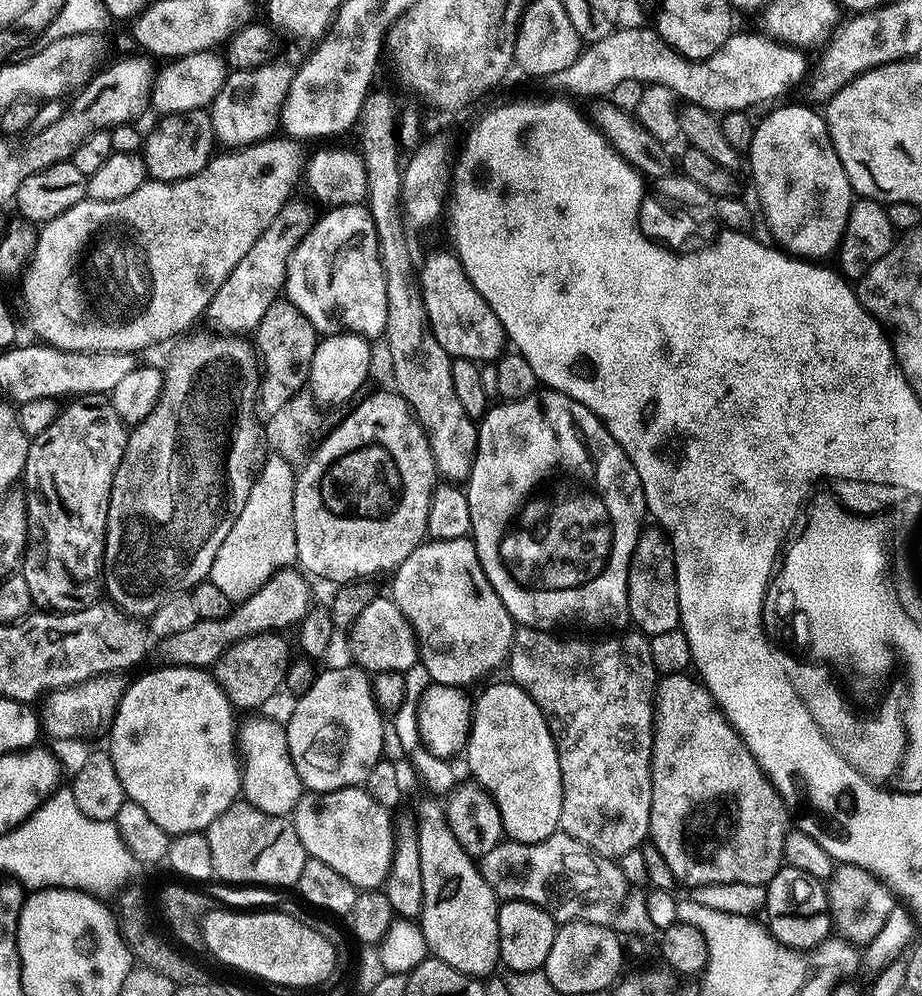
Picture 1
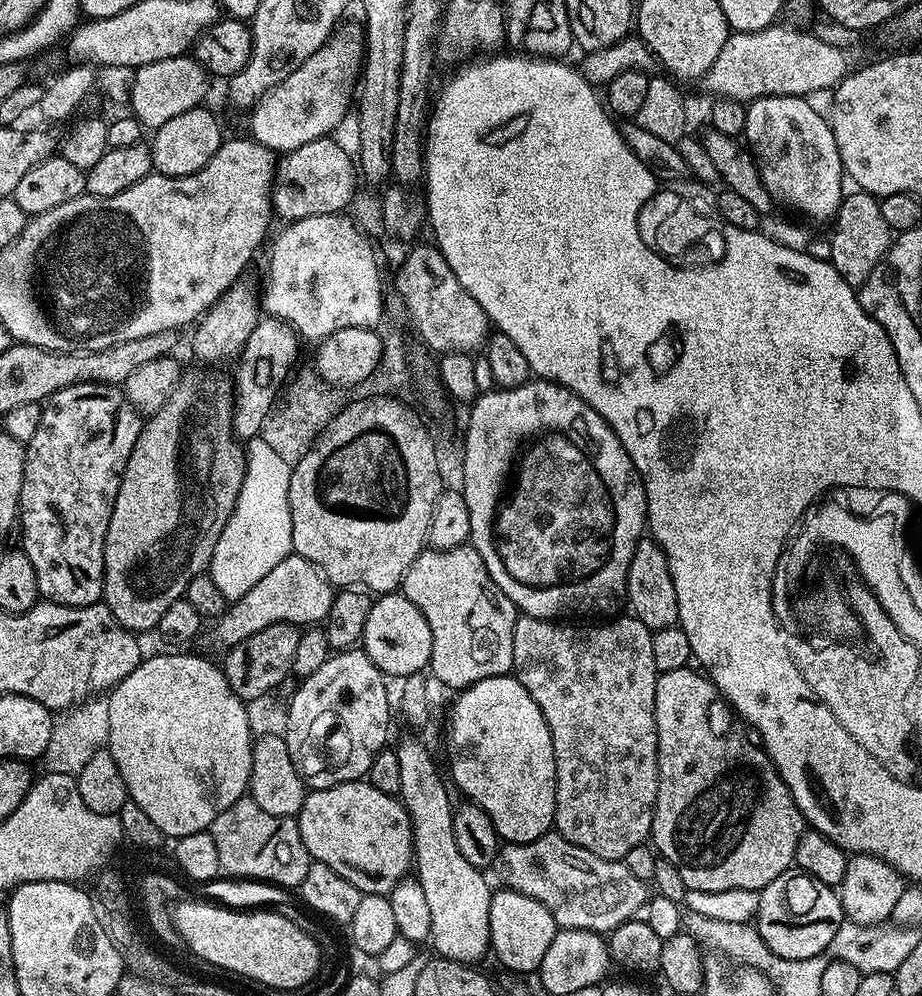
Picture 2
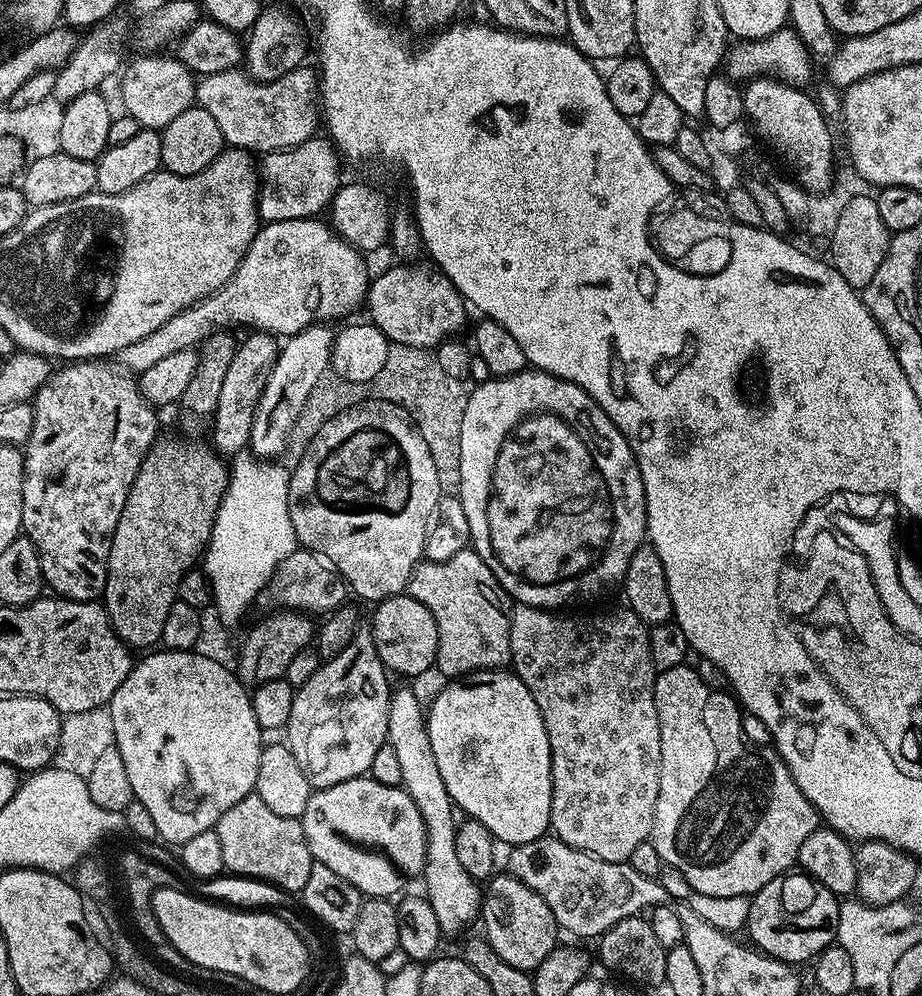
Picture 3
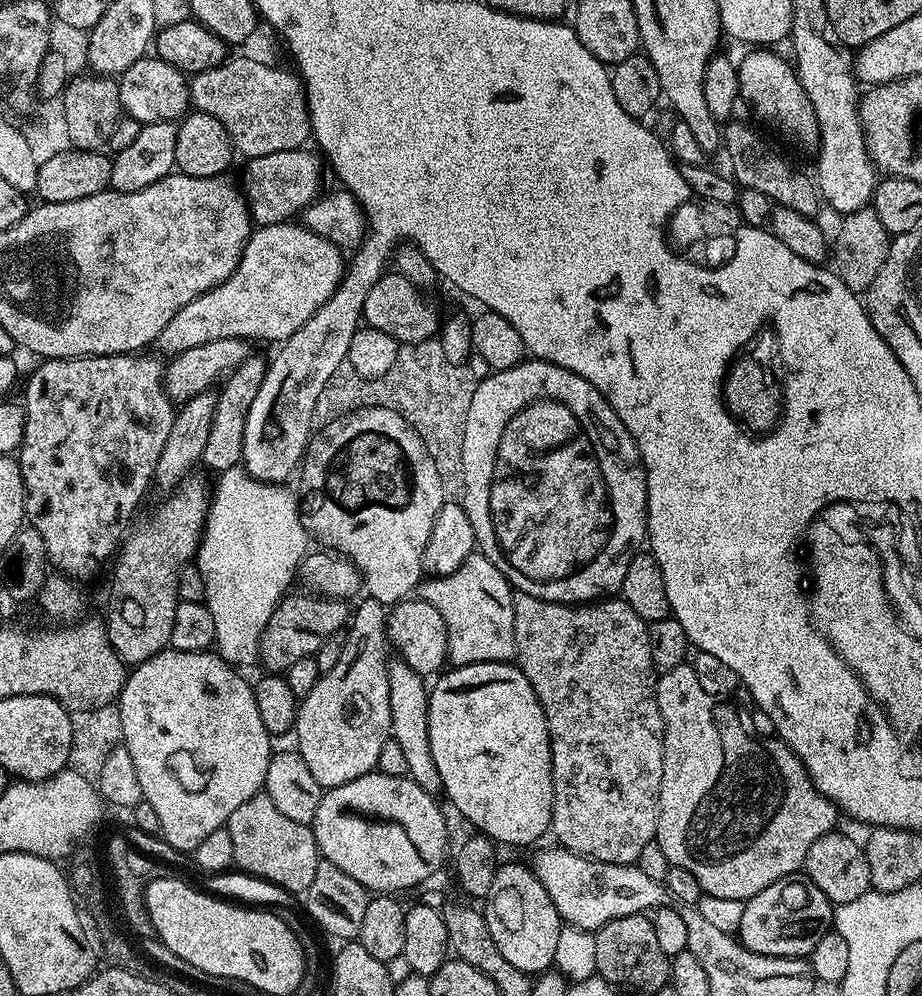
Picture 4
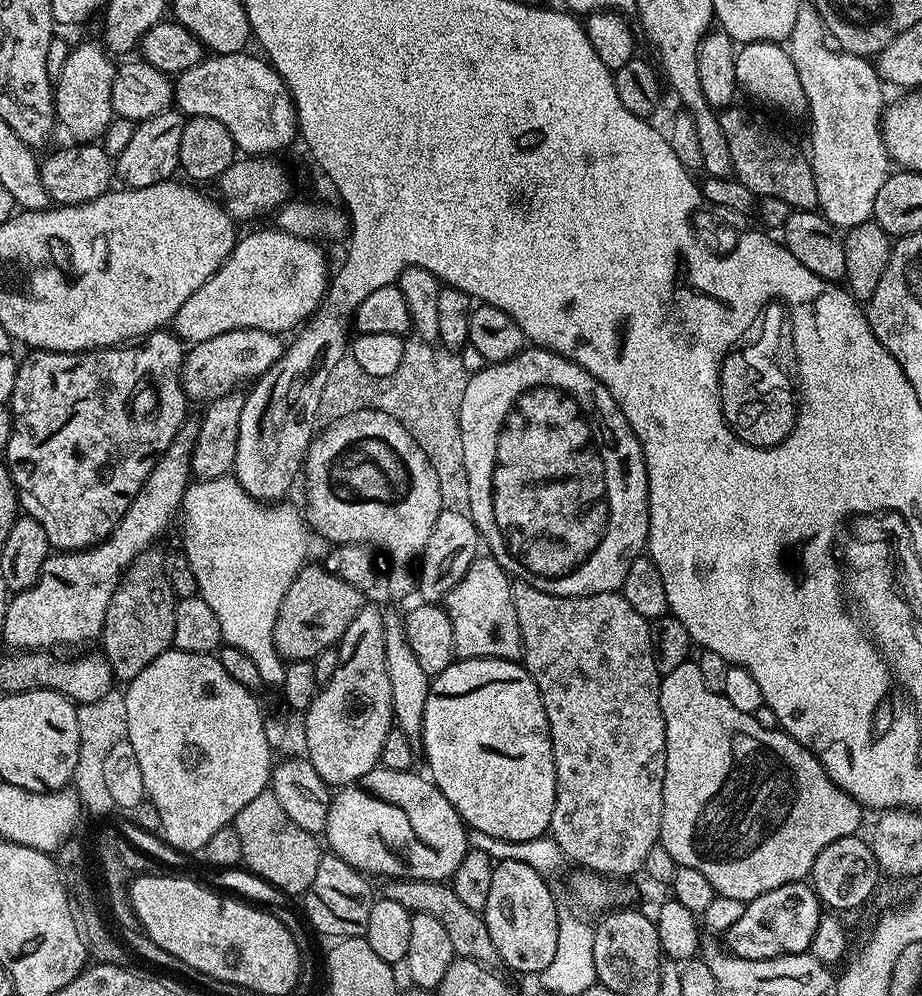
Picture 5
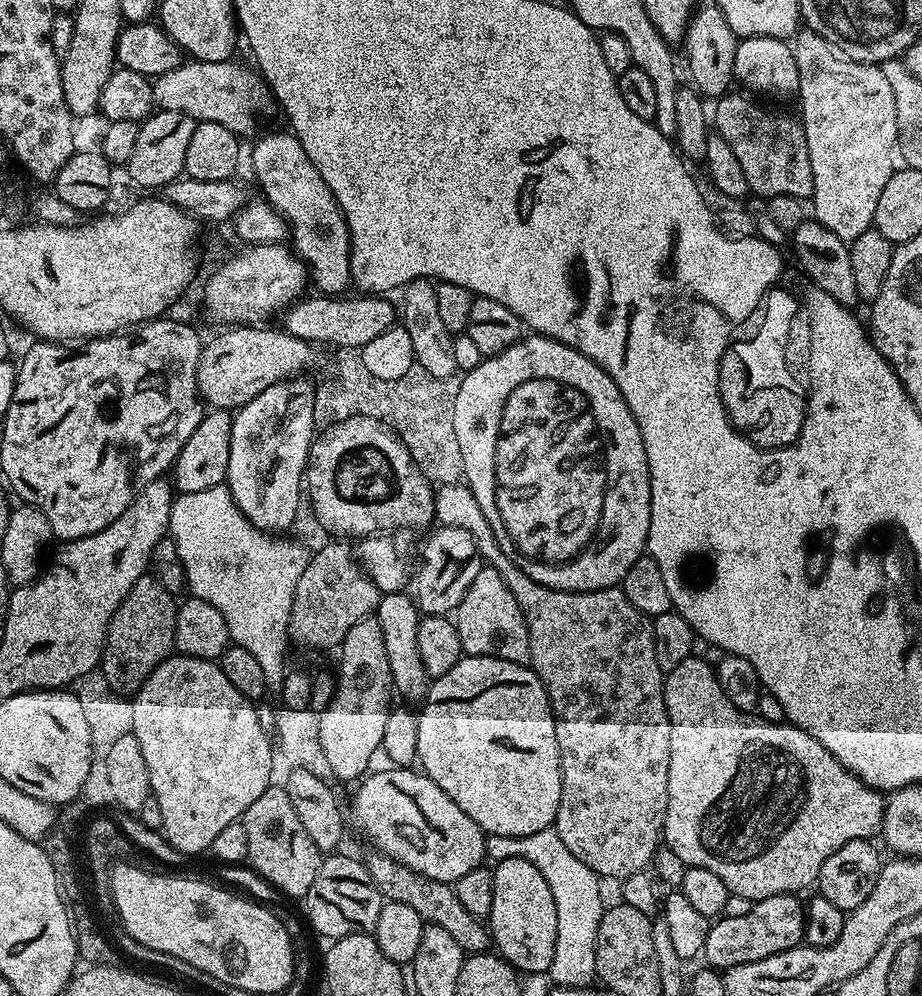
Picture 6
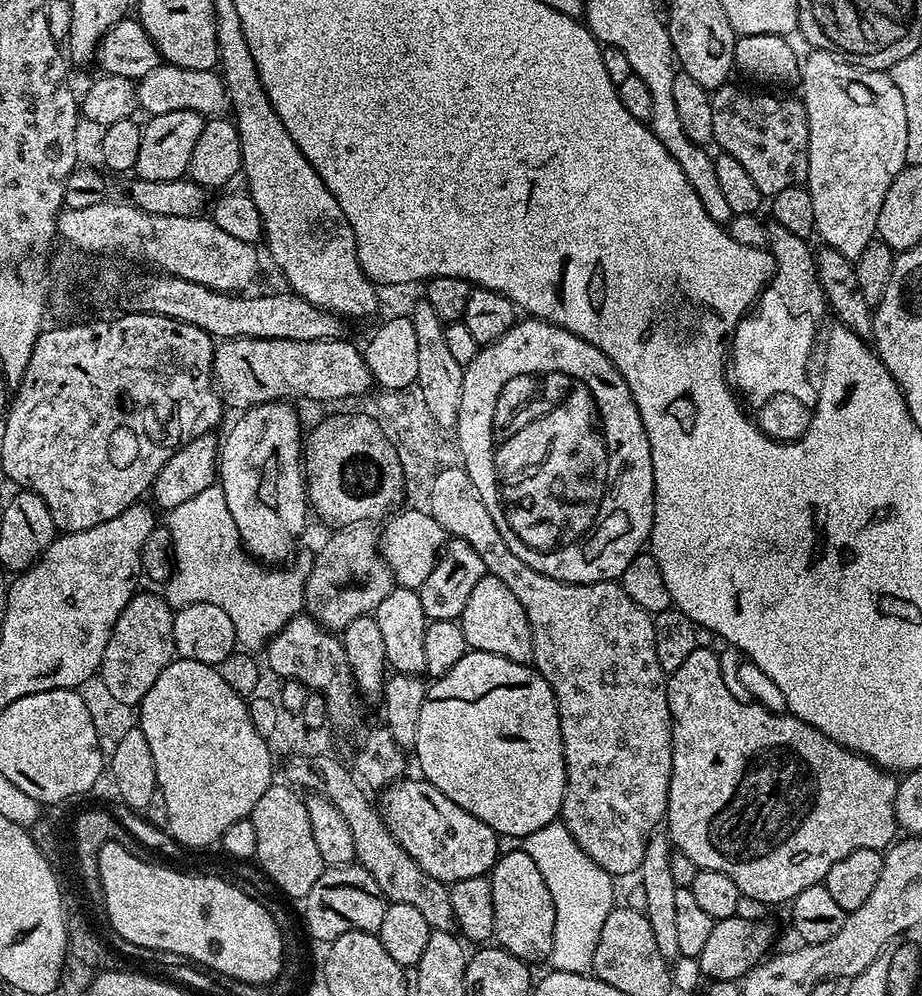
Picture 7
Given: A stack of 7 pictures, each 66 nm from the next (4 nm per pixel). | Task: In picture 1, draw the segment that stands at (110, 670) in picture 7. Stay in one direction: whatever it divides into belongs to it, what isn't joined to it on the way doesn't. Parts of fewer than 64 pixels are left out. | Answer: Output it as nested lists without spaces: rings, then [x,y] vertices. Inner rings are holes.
[[[216,338],[220,340],[204,340],[193,346],[189,352],[184,352],[164,375],[164,389],[159,402],[146,419],[131,429],[128,435],[128,446],[120,468],[116,471],[110,494],[108,507],[108,533],[104,539],[104,579],[106,581],[106,596],[111,603],[126,616],[133,618],[151,618],[163,604],[174,596],[191,593],[196,584],[209,579],[214,566],[214,558],[218,554],[218,546],[226,542],[226,534],[230,534],[230,526],[238,522],[238,514],[242,514],[242,506],[246,506],[246,498],[250,498],[252,481],[258,471],[256,447],[262,444],[262,428],[254,415],[256,386],[260,383],[258,357],[253,345],[244,338]]]

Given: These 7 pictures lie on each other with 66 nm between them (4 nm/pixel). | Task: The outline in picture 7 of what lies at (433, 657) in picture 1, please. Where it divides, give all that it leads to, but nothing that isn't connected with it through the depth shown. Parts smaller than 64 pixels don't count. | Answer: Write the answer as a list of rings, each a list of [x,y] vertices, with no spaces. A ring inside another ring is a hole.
[[[485,574],[482,582],[470,590],[470,598],[466,598],[466,610],[462,610],[458,622],[462,626],[462,634],[466,634],[471,651],[489,652],[510,658],[510,662],[532,664],[534,646],[526,610],[522,610],[522,602],[518,602],[514,593],[503,582],[498,582],[498,578]]]

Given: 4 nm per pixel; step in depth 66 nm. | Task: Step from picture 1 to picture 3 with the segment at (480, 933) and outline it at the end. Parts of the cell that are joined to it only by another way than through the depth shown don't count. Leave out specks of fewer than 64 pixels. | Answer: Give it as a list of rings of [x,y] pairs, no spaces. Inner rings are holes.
[[[412,688],[391,689],[388,698],[388,738],[386,741],[394,746],[402,766],[402,787],[414,798],[414,806],[418,806],[418,814],[422,814],[428,845],[426,846],[426,862],[422,873],[423,891],[430,906],[434,908],[435,917],[440,923],[441,933],[460,932],[467,924],[477,923],[482,912],[481,885],[462,866],[458,853],[454,851],[457,817],[452,817],[454,805],[446,790],[446,782],[442,782],[442,774],[438,770],[438,762],[434,762],[434,750],[430,750],[430,734],[426,719],[426,708],[416,697]]]

